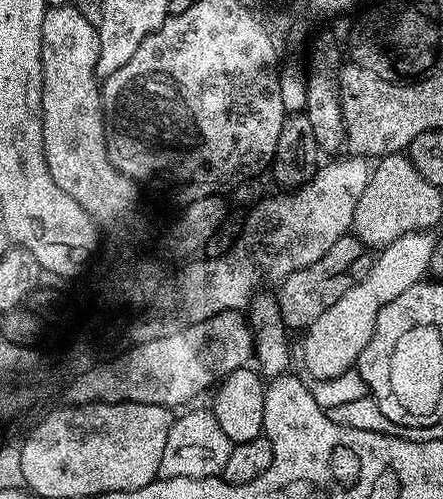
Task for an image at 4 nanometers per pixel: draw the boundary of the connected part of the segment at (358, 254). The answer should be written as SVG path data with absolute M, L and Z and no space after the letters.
M346 234L331 246L331 250L327 250L327 254L323 254L323 258L311 262L311 266L295 270L288 278L280 281L278 288L281 289L276 289L275 295L286 328L305 330L309 327L309 324L315 322L329 306L334 305L341 295L364 278L370 263L371 256L365 245L356 236Z

